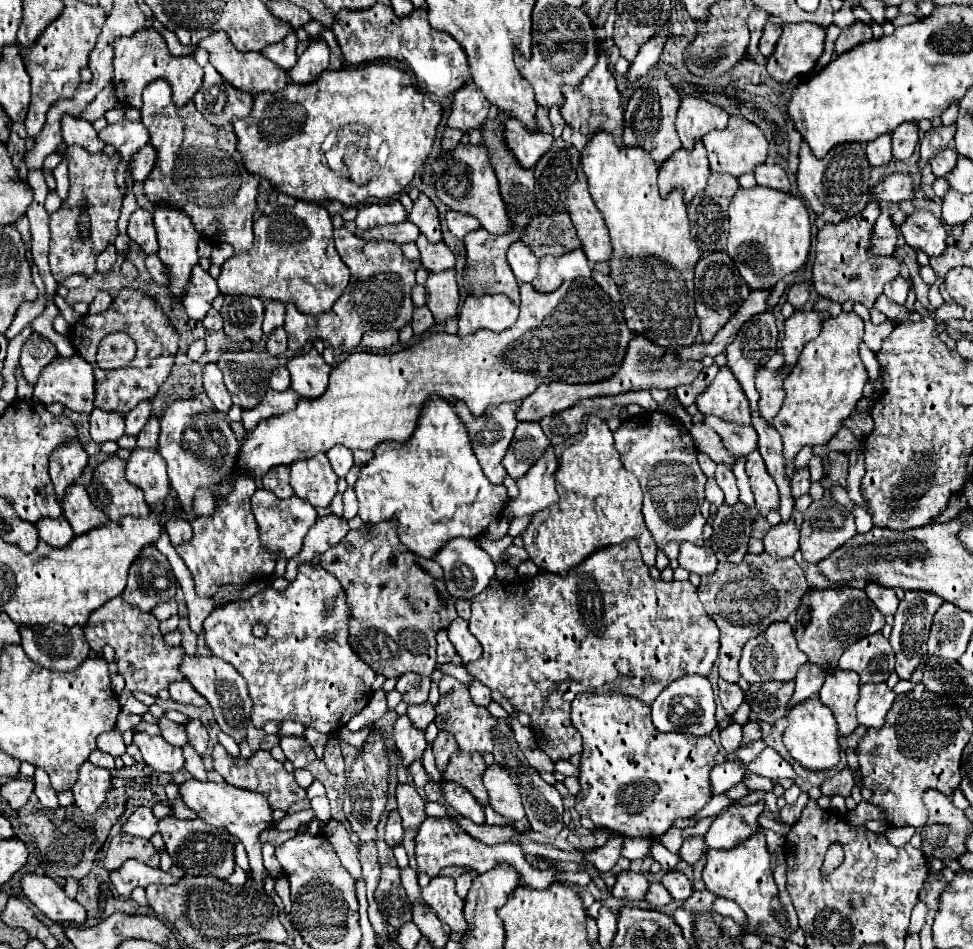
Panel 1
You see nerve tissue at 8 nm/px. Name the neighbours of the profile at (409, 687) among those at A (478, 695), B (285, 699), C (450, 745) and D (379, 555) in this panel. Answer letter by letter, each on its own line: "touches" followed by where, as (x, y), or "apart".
A: apart
B: apart
C: apart
D: touches (404, 672)

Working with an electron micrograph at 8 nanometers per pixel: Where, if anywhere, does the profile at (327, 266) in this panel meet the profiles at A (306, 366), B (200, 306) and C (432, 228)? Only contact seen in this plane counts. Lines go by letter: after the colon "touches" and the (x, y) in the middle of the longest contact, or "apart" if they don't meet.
A: apart
B: touches (217, 286)
C: apart

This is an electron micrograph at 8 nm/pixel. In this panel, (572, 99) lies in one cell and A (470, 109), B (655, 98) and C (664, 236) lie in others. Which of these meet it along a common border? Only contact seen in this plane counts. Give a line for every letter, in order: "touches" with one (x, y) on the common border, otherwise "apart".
A: apart
B: touches (622, 129)
C: touches (613, 137)

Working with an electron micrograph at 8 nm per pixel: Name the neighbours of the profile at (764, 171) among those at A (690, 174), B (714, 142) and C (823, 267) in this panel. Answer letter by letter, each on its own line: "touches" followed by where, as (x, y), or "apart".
A: apart
B: touches (758, 163)
C: apart

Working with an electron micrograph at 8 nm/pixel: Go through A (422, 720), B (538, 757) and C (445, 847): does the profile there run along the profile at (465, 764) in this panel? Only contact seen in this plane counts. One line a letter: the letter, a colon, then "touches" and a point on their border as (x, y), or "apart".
A: apart
B: apart
C: apart

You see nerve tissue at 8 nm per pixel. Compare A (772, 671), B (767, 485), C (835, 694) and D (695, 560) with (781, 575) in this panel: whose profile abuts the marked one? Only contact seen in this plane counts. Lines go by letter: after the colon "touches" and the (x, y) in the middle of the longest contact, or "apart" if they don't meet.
A: touches (753, 637)
B: apart
C: apart
D: touches (712, 572)

